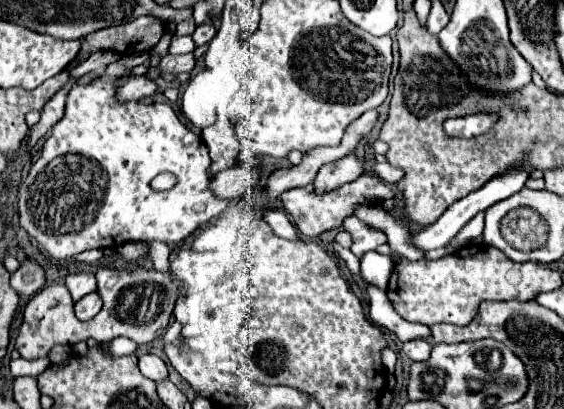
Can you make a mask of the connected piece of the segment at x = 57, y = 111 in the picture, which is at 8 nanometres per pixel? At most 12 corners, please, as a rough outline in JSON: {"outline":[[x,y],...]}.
{"outline":[[70,71],[70,81],[42,109],[30,129],[26,153],[62,119],[66,95],[84,71]]}

